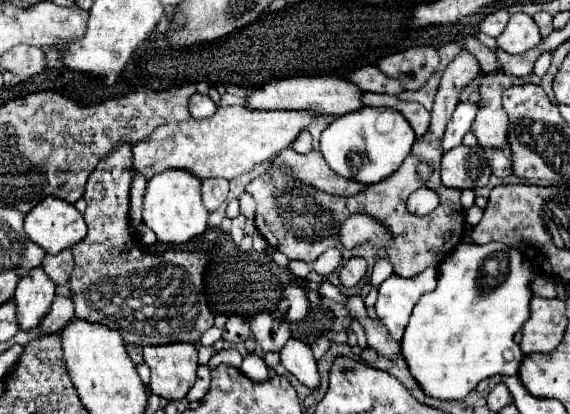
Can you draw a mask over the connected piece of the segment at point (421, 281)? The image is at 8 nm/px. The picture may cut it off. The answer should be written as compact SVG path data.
M428 267L416 277L402 279L400 275L390 275L378 289L376 315L388 327L394 339L402 339L410 313L418 299L432 291L438 281L438 269Z

